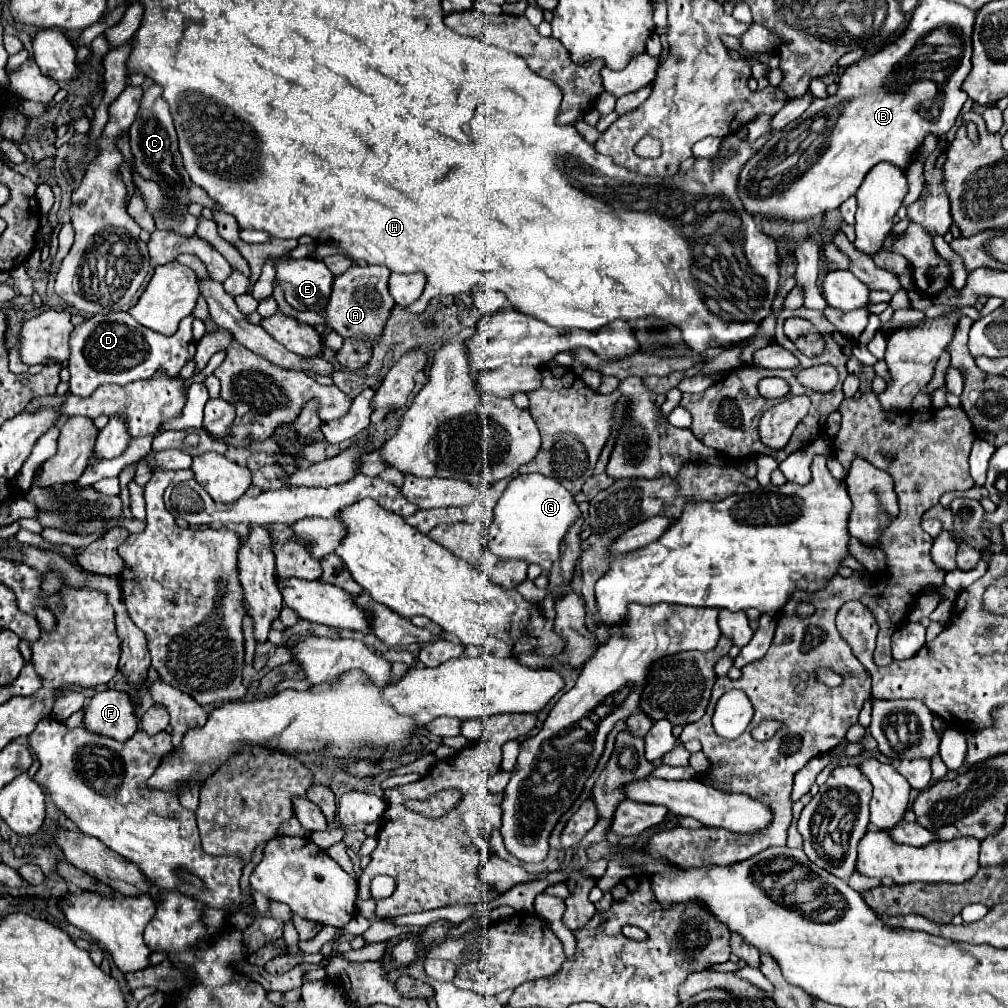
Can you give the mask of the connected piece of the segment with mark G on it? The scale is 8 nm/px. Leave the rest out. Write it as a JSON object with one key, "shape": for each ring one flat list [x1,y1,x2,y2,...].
{"shape":[[518,474,500,496,490,530,478,538,494,556,502,560,524,560,538,564,542,570,560,558,560,542,568,528,580,518,574,496,554,478,542,474]]}

